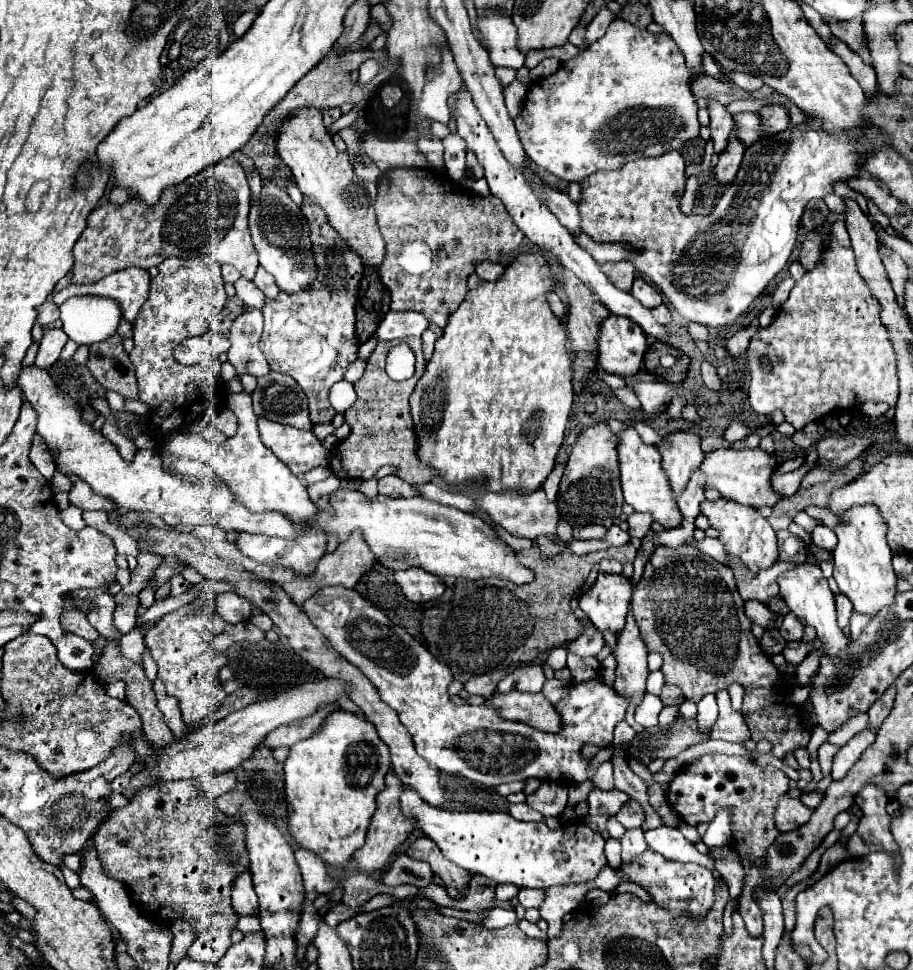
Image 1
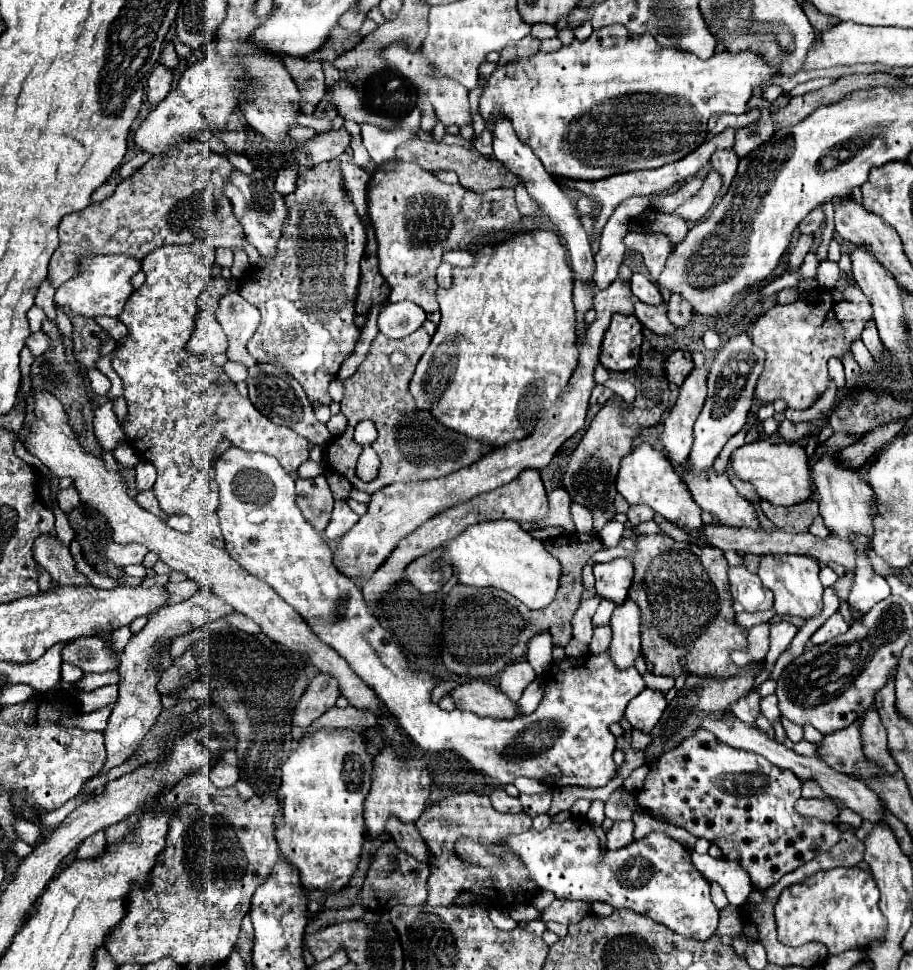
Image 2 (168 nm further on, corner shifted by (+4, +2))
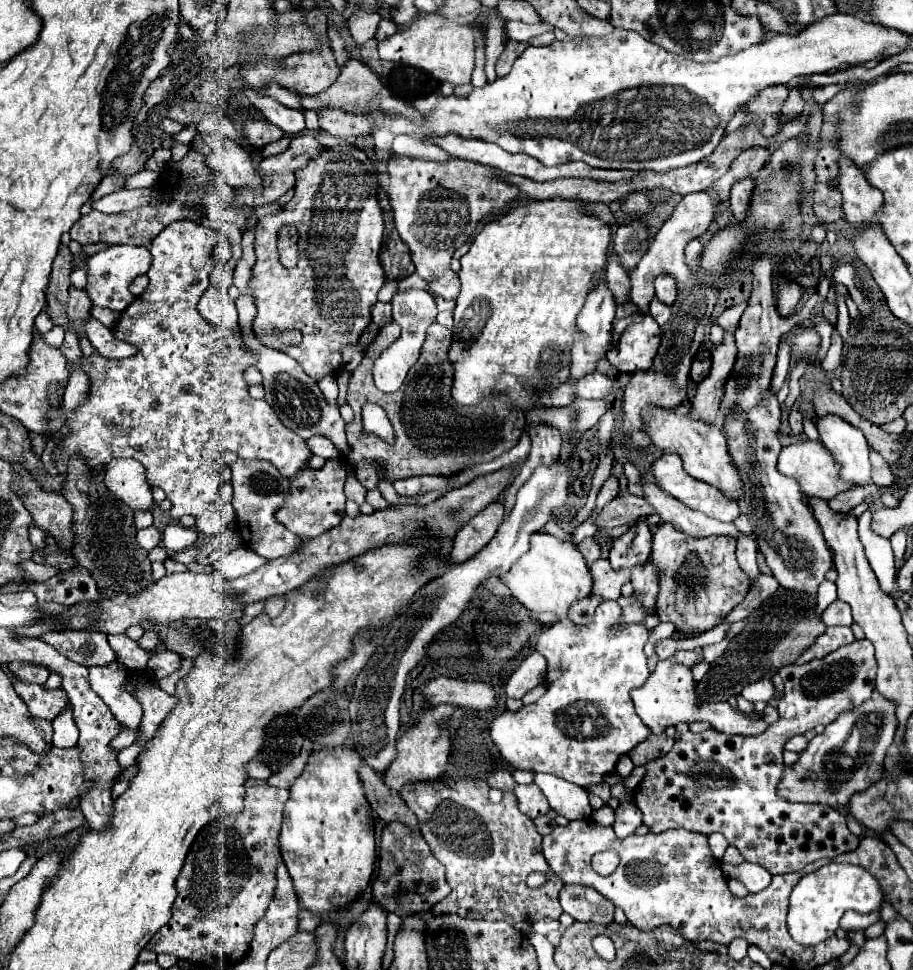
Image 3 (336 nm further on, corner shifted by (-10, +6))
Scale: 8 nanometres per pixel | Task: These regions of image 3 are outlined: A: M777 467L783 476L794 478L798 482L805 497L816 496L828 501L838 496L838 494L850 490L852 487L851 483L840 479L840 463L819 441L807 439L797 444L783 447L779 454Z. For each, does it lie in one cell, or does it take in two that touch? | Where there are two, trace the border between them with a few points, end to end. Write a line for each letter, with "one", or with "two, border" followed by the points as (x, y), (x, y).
A: one

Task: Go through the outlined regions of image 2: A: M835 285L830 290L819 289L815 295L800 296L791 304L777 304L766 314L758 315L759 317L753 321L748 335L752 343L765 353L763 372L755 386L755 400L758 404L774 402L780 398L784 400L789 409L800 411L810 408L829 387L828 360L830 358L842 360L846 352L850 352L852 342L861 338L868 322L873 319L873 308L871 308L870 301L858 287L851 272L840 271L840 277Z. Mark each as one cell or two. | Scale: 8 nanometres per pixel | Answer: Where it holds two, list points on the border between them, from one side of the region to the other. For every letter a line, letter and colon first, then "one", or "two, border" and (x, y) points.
A: one

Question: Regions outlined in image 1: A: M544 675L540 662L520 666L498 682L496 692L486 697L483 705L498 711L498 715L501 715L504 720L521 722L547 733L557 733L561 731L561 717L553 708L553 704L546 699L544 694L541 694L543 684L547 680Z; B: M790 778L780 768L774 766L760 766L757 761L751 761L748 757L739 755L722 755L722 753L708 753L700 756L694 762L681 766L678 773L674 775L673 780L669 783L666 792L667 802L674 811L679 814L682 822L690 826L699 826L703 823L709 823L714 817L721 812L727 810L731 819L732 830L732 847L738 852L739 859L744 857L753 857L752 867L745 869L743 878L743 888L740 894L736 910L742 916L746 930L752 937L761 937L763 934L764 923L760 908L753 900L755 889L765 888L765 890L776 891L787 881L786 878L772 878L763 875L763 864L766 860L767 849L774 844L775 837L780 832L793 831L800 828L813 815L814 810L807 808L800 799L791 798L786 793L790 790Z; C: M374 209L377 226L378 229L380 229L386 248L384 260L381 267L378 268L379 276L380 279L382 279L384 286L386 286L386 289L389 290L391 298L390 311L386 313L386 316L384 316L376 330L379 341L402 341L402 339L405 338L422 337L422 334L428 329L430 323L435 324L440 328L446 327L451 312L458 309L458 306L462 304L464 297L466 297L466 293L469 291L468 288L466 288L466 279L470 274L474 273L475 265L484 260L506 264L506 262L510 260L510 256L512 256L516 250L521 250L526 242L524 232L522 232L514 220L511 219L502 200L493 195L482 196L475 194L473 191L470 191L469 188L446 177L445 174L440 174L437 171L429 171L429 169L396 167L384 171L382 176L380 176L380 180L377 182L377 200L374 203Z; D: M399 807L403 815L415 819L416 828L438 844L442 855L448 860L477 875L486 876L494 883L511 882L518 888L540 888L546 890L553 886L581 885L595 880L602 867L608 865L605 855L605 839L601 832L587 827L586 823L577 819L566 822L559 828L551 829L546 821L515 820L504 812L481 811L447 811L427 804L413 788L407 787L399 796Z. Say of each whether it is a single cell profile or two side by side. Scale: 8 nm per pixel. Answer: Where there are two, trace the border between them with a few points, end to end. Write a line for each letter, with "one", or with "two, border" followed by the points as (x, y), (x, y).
A: two, border (496, 691), (518, 691), (540, 692)
B: two, border (786, 795), (782, 795), (778, 799), (777, 806), (774, 809), (774, 822), (779, 832)
C: two, border (390, 311), (414, 310), (420, 312), (429, 323)
D: one

